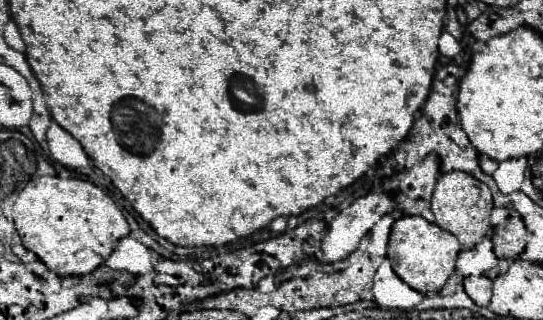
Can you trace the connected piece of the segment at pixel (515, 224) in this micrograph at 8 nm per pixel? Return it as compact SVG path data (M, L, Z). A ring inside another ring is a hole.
M509 216L499 226L493 228L491 242L493 242L495 256L503 258L503 260L517 258L525 250L525 244L527 244L525 238L527 238L527 234L525 234L521 220L517 216Z

